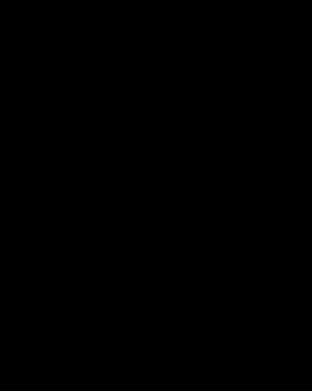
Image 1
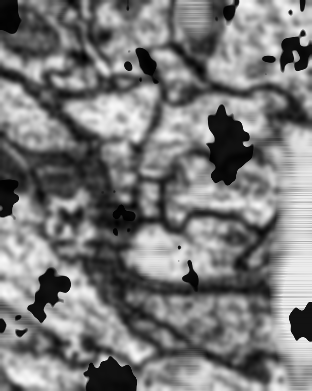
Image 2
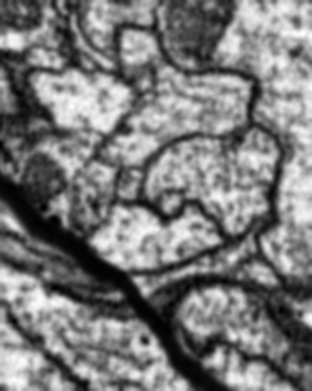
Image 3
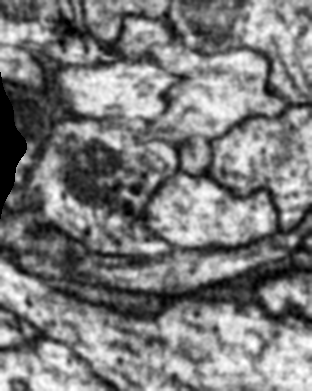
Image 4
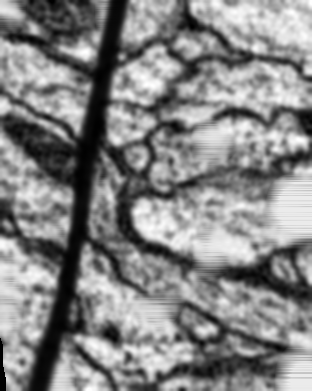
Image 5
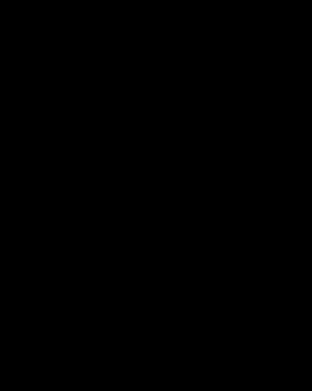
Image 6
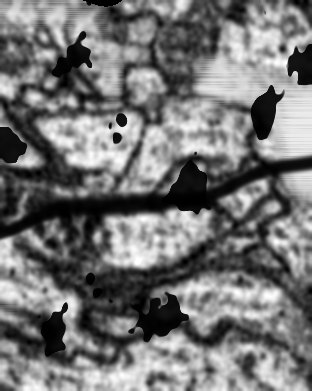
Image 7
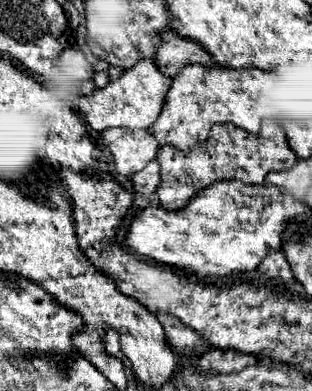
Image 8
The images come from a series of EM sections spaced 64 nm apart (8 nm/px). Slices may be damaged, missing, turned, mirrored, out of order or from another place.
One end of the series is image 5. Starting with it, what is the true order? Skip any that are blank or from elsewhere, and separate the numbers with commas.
5, 8, 2, 7, 3, 4

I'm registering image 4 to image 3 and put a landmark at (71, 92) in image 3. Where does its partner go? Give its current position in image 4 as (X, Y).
(118, 86)

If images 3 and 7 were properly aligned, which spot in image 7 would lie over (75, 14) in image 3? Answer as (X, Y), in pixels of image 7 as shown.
(60, 47)

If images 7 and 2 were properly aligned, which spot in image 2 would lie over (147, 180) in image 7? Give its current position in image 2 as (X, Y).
(157, 154)

